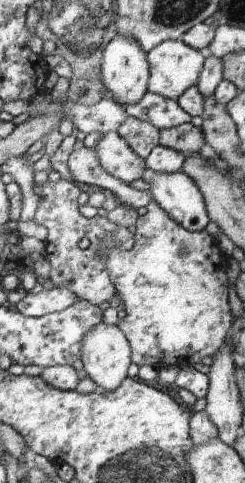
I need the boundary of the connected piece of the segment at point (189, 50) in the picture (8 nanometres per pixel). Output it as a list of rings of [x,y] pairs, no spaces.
[[[180,39],[166,40],[147,54],[150,64],[148,92],[173,100],[197,85],[206,57]]]

